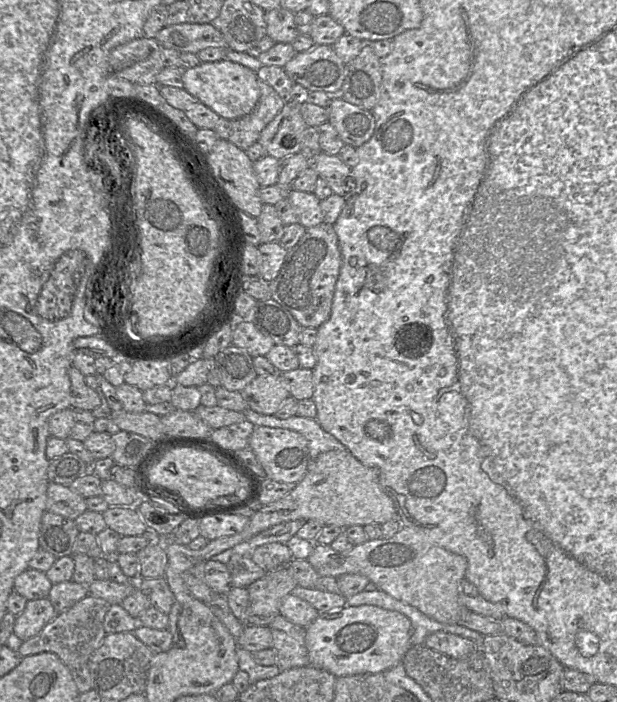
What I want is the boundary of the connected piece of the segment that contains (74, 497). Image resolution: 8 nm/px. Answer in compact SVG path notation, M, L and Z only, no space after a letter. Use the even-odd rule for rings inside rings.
M49 482L46 510L67 519L75 520L87 510L85 499L69 486Z

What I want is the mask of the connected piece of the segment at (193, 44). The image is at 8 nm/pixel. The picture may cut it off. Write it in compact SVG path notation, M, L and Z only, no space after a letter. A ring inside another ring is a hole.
M185 22L165 26L156 36L162 48L171 48L180 53L198 54L206 48L227 48L227 42L214 24Z

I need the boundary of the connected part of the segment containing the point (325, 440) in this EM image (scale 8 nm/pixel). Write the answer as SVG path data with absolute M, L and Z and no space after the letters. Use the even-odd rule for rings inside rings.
M249 407L242 412L246 419L252 422L254 426L287 428L300 433L307 441L309 459L315 459L323 452L346 449L339 440L326 432L314 418L294 415L289 418L281 419L275 415L257 413Z

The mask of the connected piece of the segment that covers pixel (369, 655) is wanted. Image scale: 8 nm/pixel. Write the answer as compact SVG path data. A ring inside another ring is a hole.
M376 605L344 606L325 613L306 627L305 642L311 666L336 678L383 673L400 663L412 647L413 626L404 614Z

